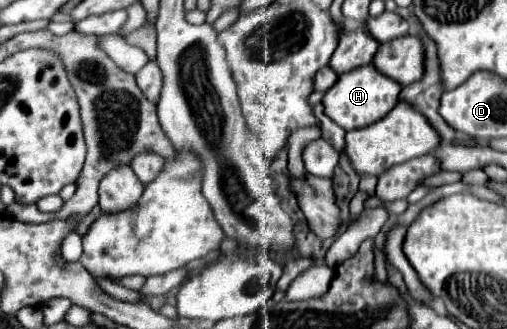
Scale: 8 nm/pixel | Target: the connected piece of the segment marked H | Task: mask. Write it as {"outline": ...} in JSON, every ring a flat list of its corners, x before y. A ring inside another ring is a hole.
{"outline":[[359,67,355,71,339,75,335,85,323,95,323,111,329,119,333,119,345,131,367,127,379,119,383,119,395,105,401,85,385,75,381,75,375,67]]}

